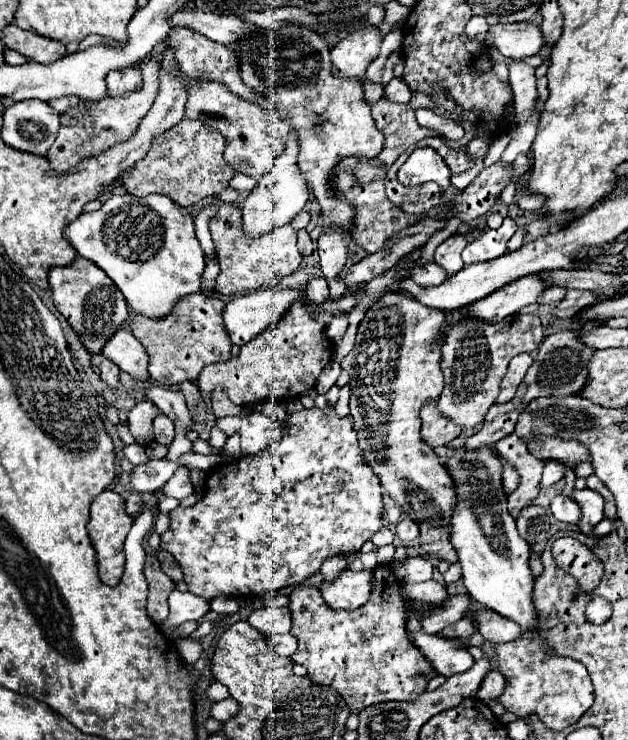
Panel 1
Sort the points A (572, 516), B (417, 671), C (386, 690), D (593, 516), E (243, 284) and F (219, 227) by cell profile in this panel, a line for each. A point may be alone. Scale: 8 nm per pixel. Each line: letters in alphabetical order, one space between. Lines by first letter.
A
B C
D
E F

